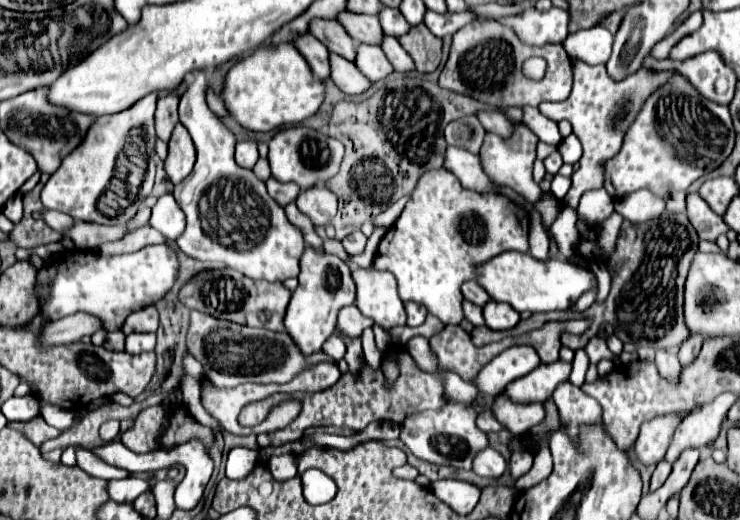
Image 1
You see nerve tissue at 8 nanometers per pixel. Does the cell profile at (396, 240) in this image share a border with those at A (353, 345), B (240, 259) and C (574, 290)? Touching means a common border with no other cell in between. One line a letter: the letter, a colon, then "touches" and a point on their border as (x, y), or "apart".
A: apart
B: apart
C: touches (495, 257)

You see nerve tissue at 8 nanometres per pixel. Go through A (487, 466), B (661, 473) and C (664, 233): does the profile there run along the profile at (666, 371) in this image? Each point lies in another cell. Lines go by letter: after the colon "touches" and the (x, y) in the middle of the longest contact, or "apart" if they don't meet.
A: apart
B: apart
C: touches (665, 349)

